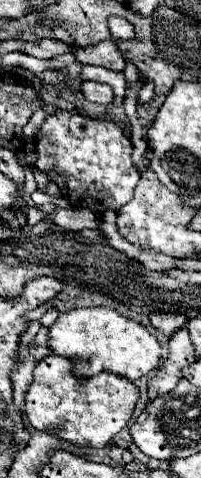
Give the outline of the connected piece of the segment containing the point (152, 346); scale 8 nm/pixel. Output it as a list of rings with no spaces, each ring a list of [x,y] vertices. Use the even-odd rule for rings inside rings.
[[[107,307],[71,309],[59,315],[57,321],[49,327],[47,345],[55,355],[63,355],[75,363],[77,379],[89,379],[107,371],[135,381],[157,369],[161,359],[159,341],[143,325]]]

